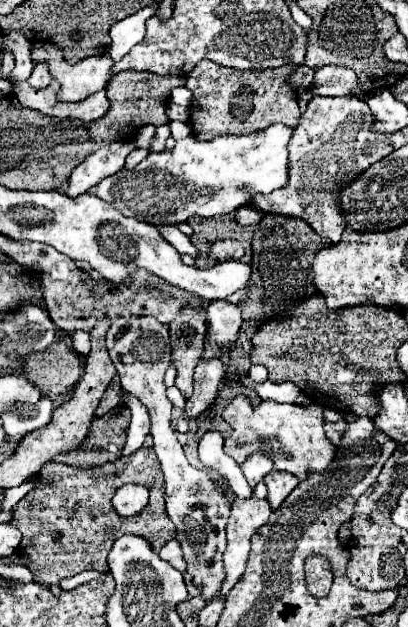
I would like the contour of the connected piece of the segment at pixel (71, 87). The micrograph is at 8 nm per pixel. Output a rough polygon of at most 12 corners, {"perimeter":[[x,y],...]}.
{"perimeter":[[53,43],[33,45],[47,63],[59,101],[83,101],[105,89],[113,59],[97,55],[69,65]]}

